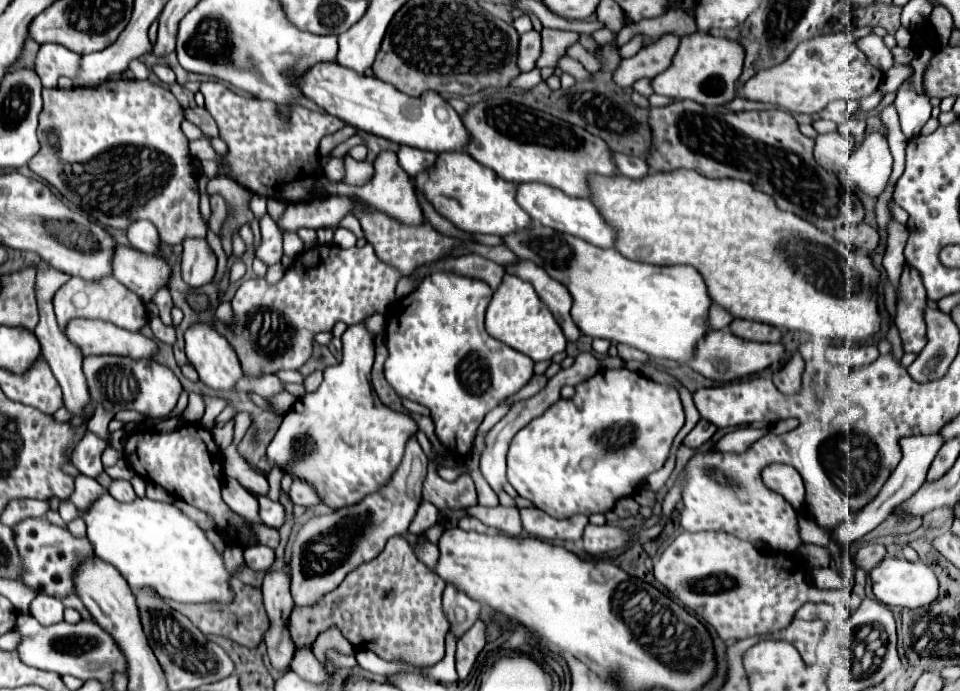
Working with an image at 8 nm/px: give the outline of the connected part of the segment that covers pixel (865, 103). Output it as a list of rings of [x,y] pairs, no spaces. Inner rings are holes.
[[[880,90],[872,92],[870,96],[860,98],[860,100],[858,100],[858,110],[856,110],[856,112],[870,112],[870,110],[874,110],[874,108],[882,102],[882,98],[884,98],[884,94],[882,94]]]

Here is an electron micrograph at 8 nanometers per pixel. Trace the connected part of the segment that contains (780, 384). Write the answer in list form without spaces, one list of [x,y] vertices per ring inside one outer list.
[[[798,352],[792,354],[792,358],[780,368],[774,372],[772,380],[776,384],[776,388],[784,394],[794,394],[800,390],[800,378],[802,378],[802,372],[804,372],[804,360]]]

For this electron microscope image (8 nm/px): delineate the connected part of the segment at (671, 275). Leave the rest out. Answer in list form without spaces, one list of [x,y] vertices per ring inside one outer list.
[[[534,224],[528,230],[518,230],[502,236],[504,246],[508,246],[518,258],[532,260],[542,266],[554,280],[564,284],[572,296],[572,318],[580,332],[590,338],[606,338],[610,342],[622,342],[632,348],[646,352],[652,358],[670,358],[682,364],[694,354],[696,342],[708,332],[708,306],[712,304],[702,276],[692,266],[654,266],[644,262],[634,262],[618,254],[616,248],[598,248],[580,238],[560,234],[548,226]]]

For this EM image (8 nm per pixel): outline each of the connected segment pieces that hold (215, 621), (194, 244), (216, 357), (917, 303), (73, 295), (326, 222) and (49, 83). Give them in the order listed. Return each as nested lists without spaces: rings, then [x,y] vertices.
[[[230,578],[230,590],[234,592],[234,600],[230,604],[222,604],[222,602],[208,602],[208,604],[178,604],[174,600],[164,598],[164,602],[168,606],[172,606],[174,610],[178,610],[180,614],[188,616],[192,620],[192,624],[196,628],[200,628],[204,634],[220,634],[226,638],[232,638],[238,644],[244,644],[248,648],[254,648],[260,644],[260,640],[264,638],[264,632],[268,630],[268,616],[262,604],[262,592],[258,588],[252,588],[244,582],[240,582],[238,578]]]
[[[186,240],[182,254],[182,280],[200,288],[210,284],[216,274],[216,258],[206,240]]]
[[[206,322],[192,324],[186,330],[184,338],[186,338],[188,360],[198,370],[200,380],[212,390],[234,390],[234,384],[242,376],[242,368],[240,368],[240,360],[238,360],[234,348],[230,346],[230,342],[218,330],[214,330],[212,324],[206,324]]]
[[[904,266],[898,286],[898,314],[896,326],[900,330],[904,352],[918,354],[926,346],[926,294],[920,276],[912,266]]]
[[[78,276],[70,278],[54,296],[54,312],[60,328],[64,328],[72,318],[100,318],[134,332],[140,332],[148,324],[144,302],[136,294],[132,294],[132,290],[122,286],[114,276],[104,276],[100,280],[84,280]]]
[[[330,196],[326,200],[308,204],[288,204],[278,220],[282,230],[296,232],[298,228],[336,228],[340,220],[352,210],[352,200],[348,196]]]
[[[42,44],[38,54],[36,54],[36,72],[42,78],[44,88],[56,88],[58,86],[58,78],[66,76],[70,80],[74,80],[80,72],[80,54],[70,52],[68,48],[60,46],[60,44]]]

